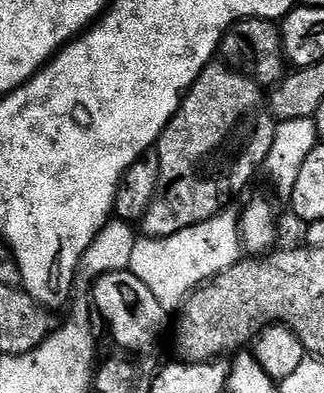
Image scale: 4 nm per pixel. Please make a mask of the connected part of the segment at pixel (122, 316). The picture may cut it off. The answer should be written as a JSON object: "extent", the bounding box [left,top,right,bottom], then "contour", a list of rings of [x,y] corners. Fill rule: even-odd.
{"extent":[92,270,168,351],"contour":[[[130,270],[104,273],[94,283],[92,303],[97,314],[106,318],[115,341],[126,351],[152,350],[162,331],[162,322],[168,315],[167,308],[162,307],[156,297],[152,297],[148,285],[144,285],[144,281],[140,281],[140,277],[133,275]]]}

